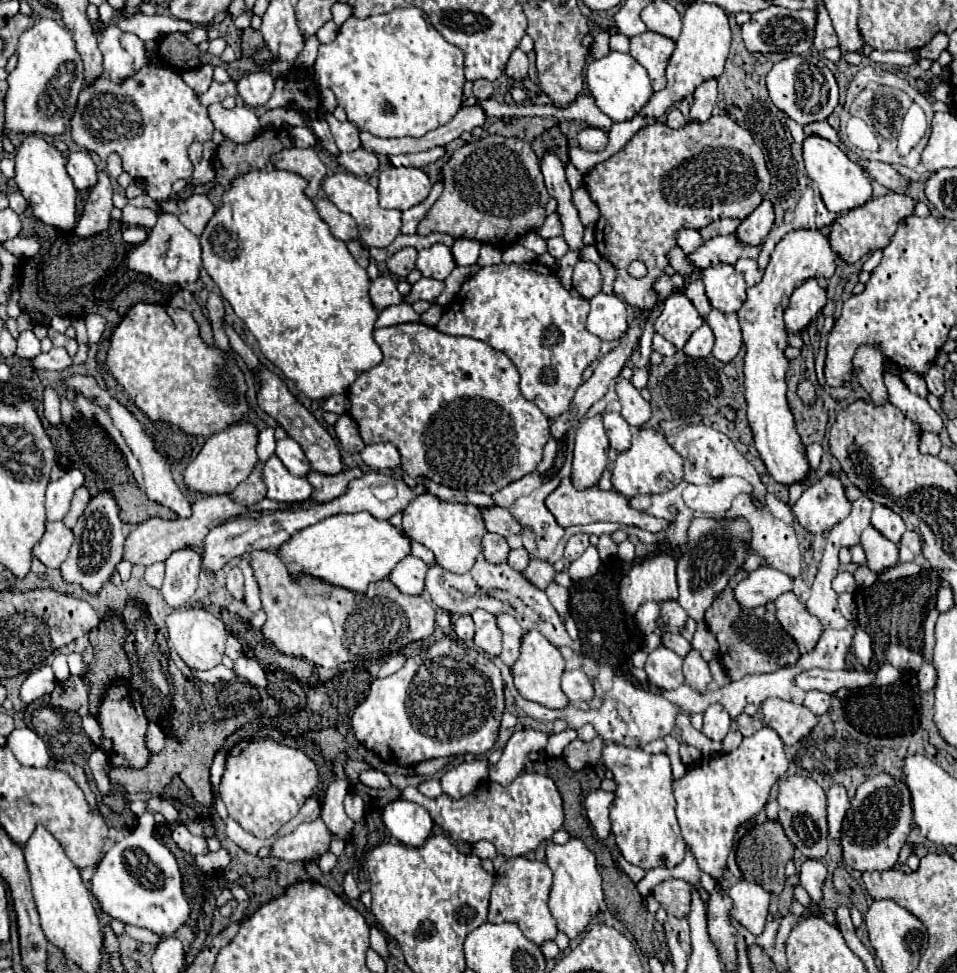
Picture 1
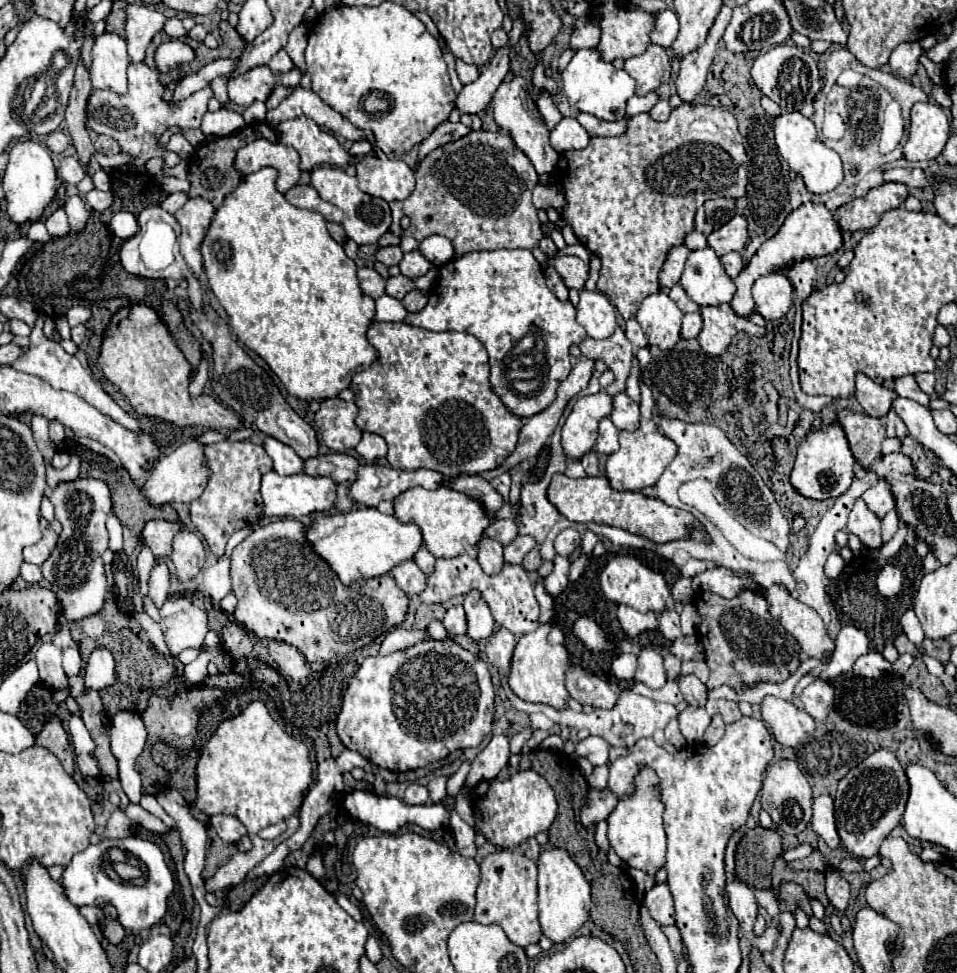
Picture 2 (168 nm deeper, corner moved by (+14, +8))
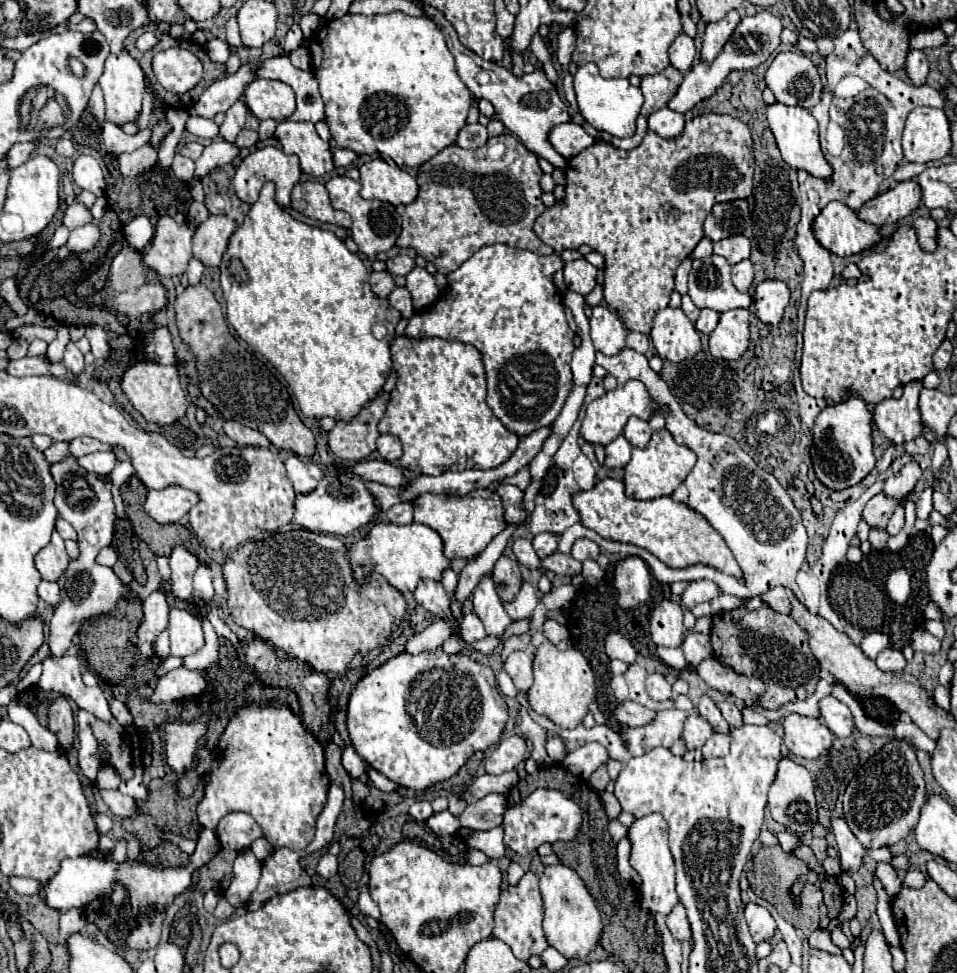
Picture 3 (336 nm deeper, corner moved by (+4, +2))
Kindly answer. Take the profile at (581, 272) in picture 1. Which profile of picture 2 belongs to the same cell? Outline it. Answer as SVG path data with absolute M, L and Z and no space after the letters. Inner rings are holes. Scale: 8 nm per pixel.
M556 256L552 260L552 266L568 288L584 288L584 282L588 278L588 264L582 262L578 256Z

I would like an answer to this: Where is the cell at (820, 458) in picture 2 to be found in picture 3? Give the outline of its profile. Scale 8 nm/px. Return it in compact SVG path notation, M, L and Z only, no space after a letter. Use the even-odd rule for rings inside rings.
M850 396L846 402L828 406L816 418L816 426L812 430L814 442L810 446L810 456L812 456L812 466L816 472L816 478L828 490L840 492L844 488L856 486L874 468L876 458L872 454L870 426L872 426L872 414L866 410L866 404L862 400L858 400L856 396Z

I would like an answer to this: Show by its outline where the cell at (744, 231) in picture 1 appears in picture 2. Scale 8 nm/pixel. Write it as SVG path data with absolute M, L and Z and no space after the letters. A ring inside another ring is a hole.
M734 216L728 224L722 228L714 230L708 236L708 246L714 248L718 256L724 256L732 250L740 252L748 242L748 230L746 230L746 220L742 216Z

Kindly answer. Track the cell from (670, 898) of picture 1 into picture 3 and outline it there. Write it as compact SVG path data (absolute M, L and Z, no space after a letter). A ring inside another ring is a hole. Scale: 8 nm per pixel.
M676 904L672 908L672 912L666 916L666 924L668 924L668 930L672 932L674 938L678 938L678 940L692 940L690 924L686 920L686 910L684 910L682 904Z

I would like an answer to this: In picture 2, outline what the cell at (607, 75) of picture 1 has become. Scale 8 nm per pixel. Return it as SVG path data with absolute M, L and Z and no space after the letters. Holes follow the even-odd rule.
M578 50L562 72L562 92L578 112L588 112L600 120L616 122L626 114L626 102L634 94L634 78L626 70L616 70L612 64L600 60L596 50Z

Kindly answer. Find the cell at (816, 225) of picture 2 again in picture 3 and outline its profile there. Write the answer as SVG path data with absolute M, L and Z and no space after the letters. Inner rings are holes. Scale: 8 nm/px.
M830 202L812 222L816 240L836 256L860 254L880 240L878 228L860 220L842 202Z

